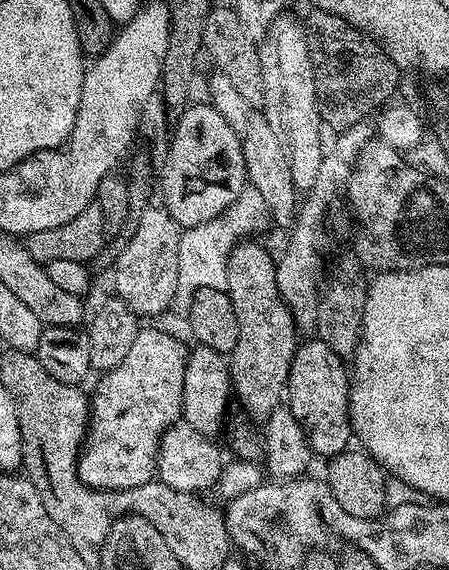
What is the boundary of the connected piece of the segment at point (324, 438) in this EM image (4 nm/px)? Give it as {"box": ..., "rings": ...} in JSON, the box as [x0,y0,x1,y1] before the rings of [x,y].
{"box":[284,338,352,458],"rings":[[[311,338],[297,345],[290,363],[290,373],[284,393],[285,403],[291,414],[306,431],[308,446],[315,457],[329,458],[347,451],[352,444],[350,426],[351,373],[344,365],[343,357],[337,356],[323,340]]]}

